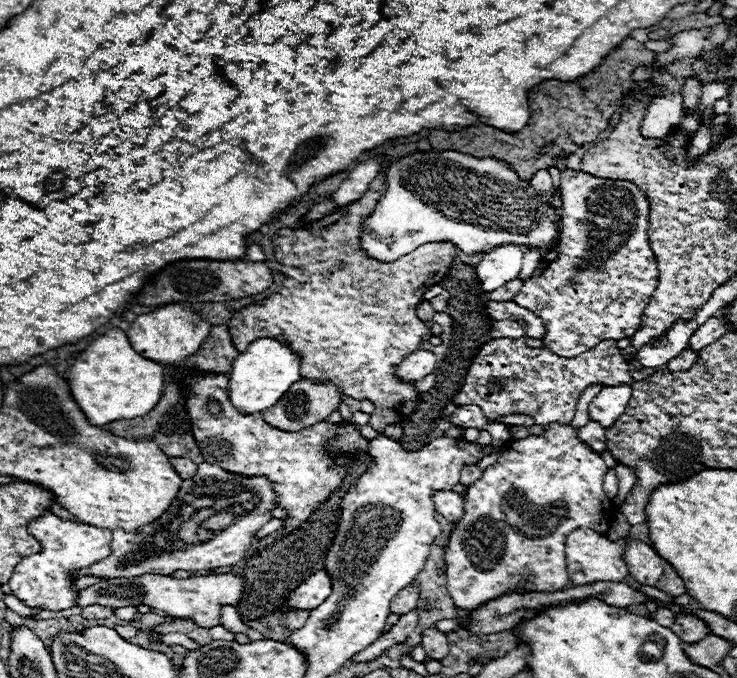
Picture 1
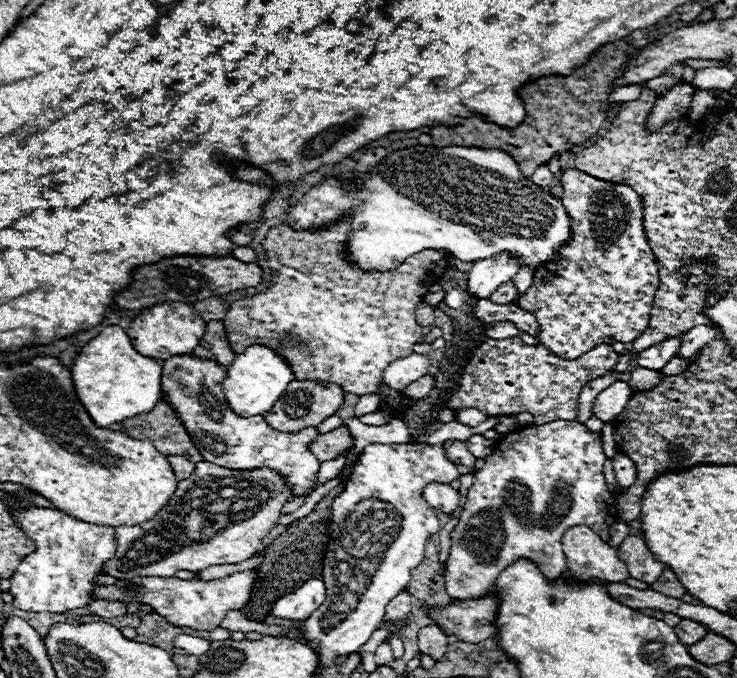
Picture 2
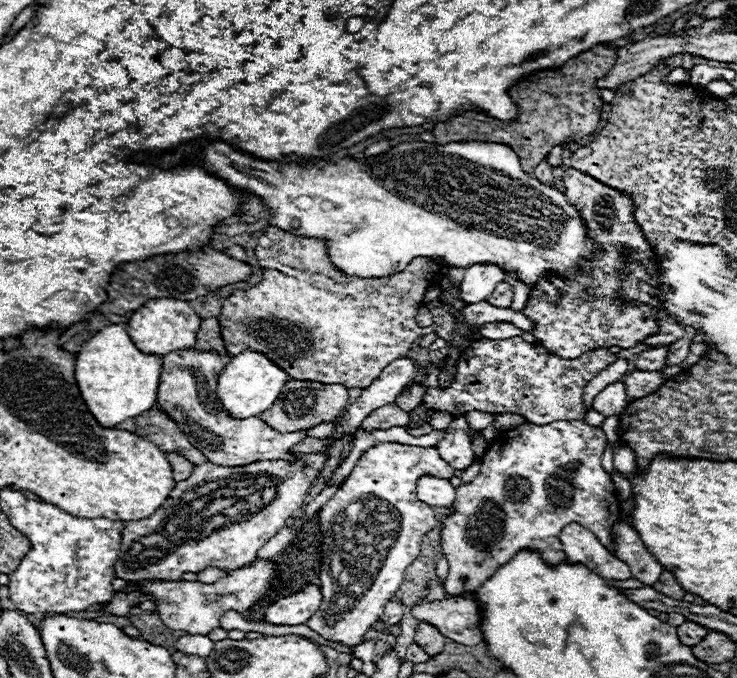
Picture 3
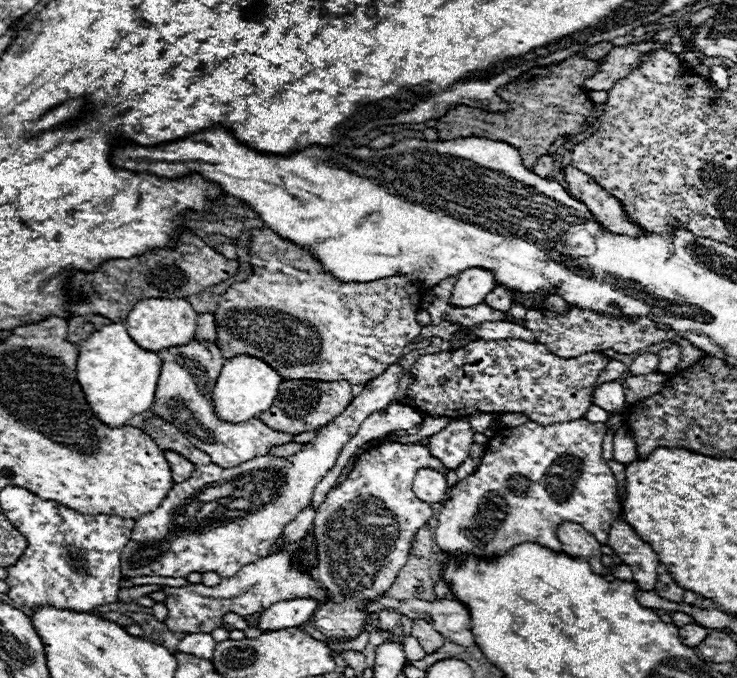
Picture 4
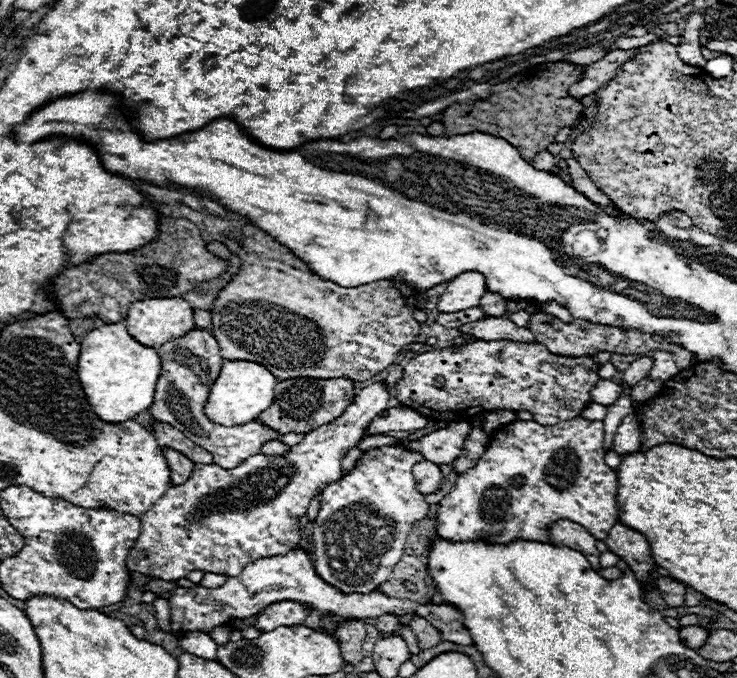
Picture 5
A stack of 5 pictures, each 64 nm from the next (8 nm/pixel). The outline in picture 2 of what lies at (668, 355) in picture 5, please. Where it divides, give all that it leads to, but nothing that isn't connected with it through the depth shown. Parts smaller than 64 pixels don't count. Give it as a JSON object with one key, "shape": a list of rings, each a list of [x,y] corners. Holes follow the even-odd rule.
{"shape":[[[700,324],[700,326],[694,326],[692,330],[688,330],[682,338],[682,346],[678,350],[678,356],[684,356],[684,358],[690,358],[694,356],[700,348],[704,348],[710,340],[716,340],[716,336],[720,336],[720,330],[712,324]]]}

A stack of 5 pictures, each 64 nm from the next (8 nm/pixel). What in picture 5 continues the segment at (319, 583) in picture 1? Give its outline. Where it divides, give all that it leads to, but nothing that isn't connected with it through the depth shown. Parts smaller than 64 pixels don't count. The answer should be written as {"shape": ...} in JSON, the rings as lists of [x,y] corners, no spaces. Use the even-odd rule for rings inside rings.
{"shape":[[[276,602],[270,604],[268,608],[264,608],[264,612],[258,614],[256,626],[260,632],[272,632],[278,626],[290,626],[290,624],[304,624],[304,620],[308,618],[310,608],[300,604],[300,602]]]}

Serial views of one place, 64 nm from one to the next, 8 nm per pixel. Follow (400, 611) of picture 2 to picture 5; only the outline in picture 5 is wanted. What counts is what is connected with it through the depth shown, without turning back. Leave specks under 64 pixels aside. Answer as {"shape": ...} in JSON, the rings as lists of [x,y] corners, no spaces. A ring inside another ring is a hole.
{"shape":[[[382,614],[380,618],[376,618],[376,628],[380,632],[396,632],[400,626],[400,618],[394,614]]]}

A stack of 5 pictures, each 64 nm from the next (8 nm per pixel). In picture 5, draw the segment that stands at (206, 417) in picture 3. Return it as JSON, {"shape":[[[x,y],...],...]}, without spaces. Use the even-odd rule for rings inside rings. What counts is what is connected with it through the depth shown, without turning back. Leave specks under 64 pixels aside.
{"shape":[[[194,328],[184,338],[172,340],[172,342],[166,342],[164,346],[160,346],[158,354],[162,360],[162,372],[158,378],[158,388],[154,394],[154,404],[150,408],[150,414],[160,422],[166,422],[166,424],[178,428],[194,444],[200,444],[204,450],[212,452],[214,464],[218,464],[222,468],[236,468],[246,458],[260,454],[260,450],[266,442],[280,438],[280,434],[276,434],[276,430],[266,428],[258,420],[228,428],[228,426],[214,424],[206,416],[204,406],[206,406],[210,388],[216,382],[218,372],[224,364],[224,358],[220,356],[220,346],[210,332]]]}

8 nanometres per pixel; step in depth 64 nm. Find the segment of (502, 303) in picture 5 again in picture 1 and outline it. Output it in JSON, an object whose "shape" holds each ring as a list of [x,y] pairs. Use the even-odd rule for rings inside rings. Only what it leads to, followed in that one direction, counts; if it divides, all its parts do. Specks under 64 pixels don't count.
{"shape":[[[516,278],[516,280],[496,288],[494,292],[490,292],[488,298],[489,300],[496,300],[496,302],[508,302],[522,290],[522,286],[524,286],[524,282],[520,278]]]}

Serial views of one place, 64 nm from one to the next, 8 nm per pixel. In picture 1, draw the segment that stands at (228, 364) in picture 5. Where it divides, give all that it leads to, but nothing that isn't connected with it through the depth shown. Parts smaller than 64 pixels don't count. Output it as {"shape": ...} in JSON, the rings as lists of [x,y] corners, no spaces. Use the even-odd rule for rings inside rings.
{"shape":[[[276,338],[254,340],[232,364],[228,396],[232,404],[244,414],[264,412],[266,408],[274,406],[294,382],[302,378],[300,366],[302,366],[302,358],[294,354],[286,344],[280,344]]]}

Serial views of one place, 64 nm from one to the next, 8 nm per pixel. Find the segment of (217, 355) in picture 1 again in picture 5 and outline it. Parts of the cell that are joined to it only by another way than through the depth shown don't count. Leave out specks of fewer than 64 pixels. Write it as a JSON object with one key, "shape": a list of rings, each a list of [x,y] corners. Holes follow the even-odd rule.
{"shape":[[[194,310],[194,322],[198,328],[204,328],[204,330],[210,330],[212,326],[212,316],[208,310]]]}

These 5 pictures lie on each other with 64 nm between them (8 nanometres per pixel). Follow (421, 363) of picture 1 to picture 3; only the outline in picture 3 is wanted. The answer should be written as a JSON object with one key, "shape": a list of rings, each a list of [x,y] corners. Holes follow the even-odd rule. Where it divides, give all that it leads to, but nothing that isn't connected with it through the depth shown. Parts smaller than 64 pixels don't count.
{"shape":[[[400,358],[388,364],[382,376],[376,378],[374,384],[368,390],[364,390],[352,406],[348,406],[348,414],[344,418],[338,418],[334,436],[342,438],[344,434],[352,434],[372,410],[392,404],[396,396],[416,378],[418,370],[420,366],[410,358]]]}

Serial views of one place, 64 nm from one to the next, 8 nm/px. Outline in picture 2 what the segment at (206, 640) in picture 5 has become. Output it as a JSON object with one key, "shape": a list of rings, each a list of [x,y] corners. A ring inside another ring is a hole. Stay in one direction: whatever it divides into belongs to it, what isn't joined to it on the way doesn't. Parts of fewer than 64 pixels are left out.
{"shape":[[[178,634],[178,636],[174,636],[174,646],[176,648],[184,648],[188,654],[194,654],[194,656],[204,654],[210,648],[210,644],[206,640],[190,636],[190,634]]]}

